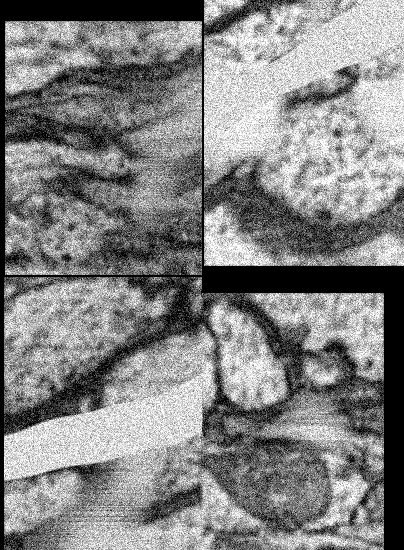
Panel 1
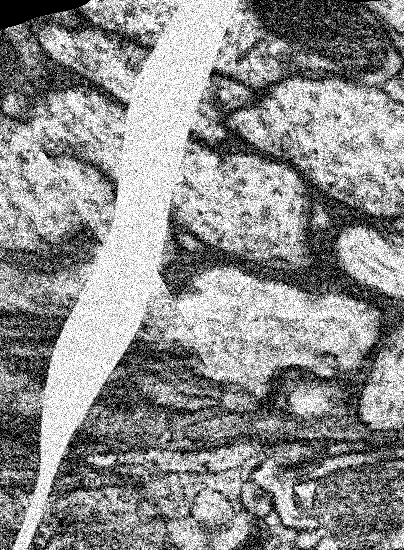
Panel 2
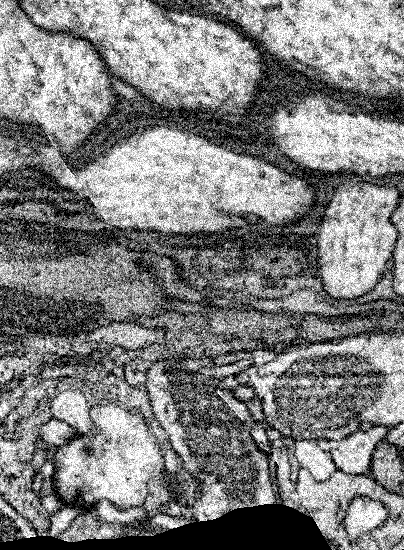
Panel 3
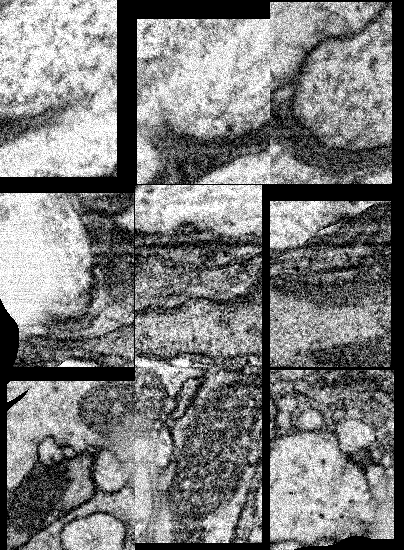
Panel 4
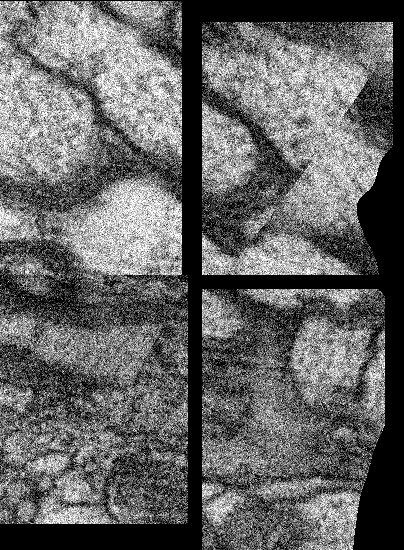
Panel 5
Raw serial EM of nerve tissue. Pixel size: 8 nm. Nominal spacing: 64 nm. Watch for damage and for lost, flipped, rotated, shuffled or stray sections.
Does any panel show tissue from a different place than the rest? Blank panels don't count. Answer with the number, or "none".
none

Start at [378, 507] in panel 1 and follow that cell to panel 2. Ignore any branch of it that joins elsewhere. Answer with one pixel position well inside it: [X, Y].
[253, 499]

